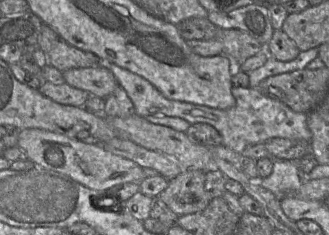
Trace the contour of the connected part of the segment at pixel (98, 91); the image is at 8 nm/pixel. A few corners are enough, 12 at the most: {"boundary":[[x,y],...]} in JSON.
{"boundary":[[106,67],[62,72],[72,87],[108,97],[119,86]]}

